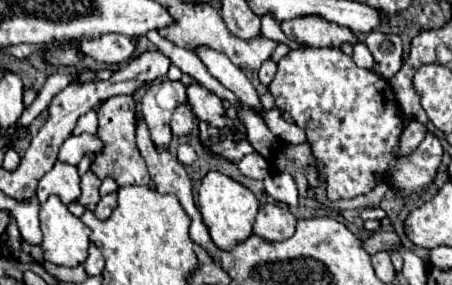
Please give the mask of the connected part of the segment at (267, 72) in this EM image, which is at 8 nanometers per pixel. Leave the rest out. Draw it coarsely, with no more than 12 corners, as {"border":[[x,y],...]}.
{"border":[[273,61],[261,65],[259,81],[265,87],[273,81],[277,65]]}

